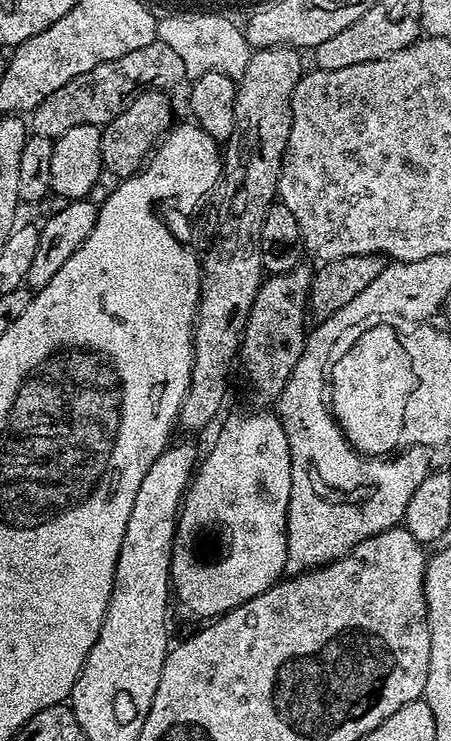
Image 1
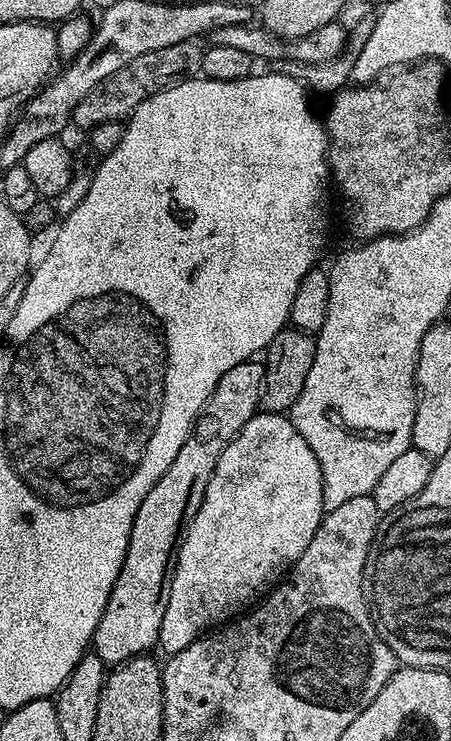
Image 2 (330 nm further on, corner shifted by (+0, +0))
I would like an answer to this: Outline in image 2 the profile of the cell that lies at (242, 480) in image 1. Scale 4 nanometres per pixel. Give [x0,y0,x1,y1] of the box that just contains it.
[159,411,324,654]

